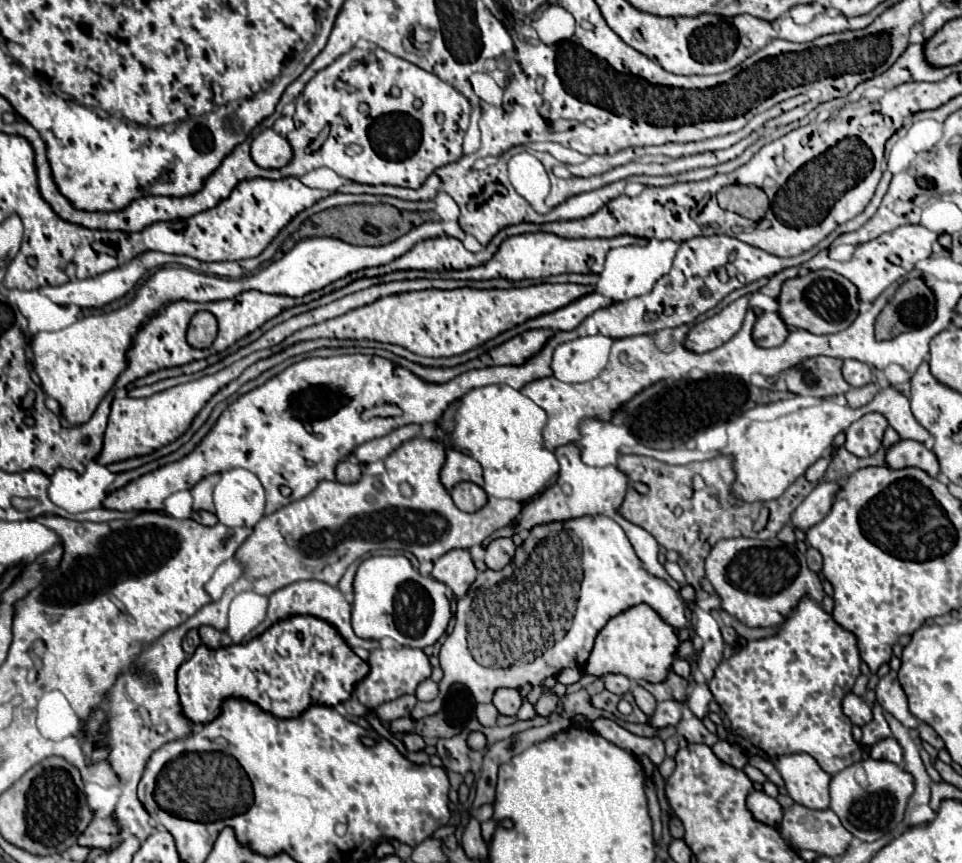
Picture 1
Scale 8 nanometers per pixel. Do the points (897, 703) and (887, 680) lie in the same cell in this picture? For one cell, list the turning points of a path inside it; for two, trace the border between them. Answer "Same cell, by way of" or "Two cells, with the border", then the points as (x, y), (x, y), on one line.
Same cell, by way of (885, 696)

